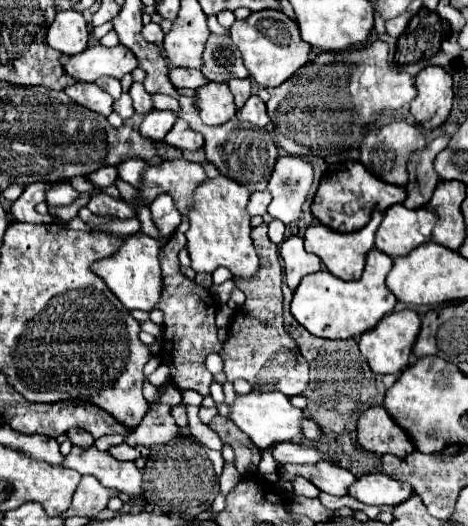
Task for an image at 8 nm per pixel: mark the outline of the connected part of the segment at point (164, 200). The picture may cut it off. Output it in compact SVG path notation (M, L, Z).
M160 194L160 196L150 204L150 210L152 210L154 224L158 226L162 238L168 240L168 238L174 234L176 226L180 224L180 220L182 220L180 212L178 212L176 206L174 206L172 196L170 196L170 194Z

